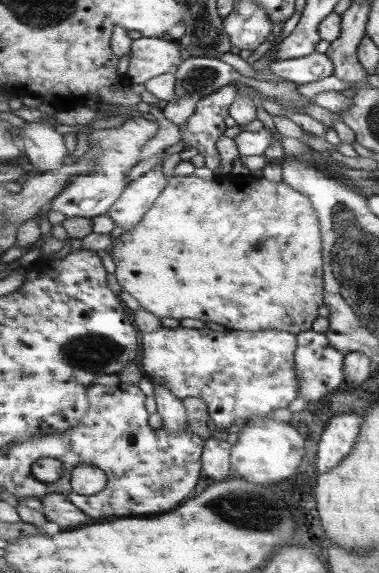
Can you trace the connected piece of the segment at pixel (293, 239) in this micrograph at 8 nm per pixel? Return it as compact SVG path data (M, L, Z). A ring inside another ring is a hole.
M193 174L175 175L169 186L163 191L153 208L142 221L129 232L121 235L114 245L112 256L117 264L117 279L125 290L135 297L141 306L154 312L161 318L197 318L206 322L215 322L235 330L259 332L261 330L283 330L301 334L313 330L315 320L321 316L321 308L326 306L326 262L324 259L324 233L319 211L309 195L295 190L288 182L271 182L263 176L227 175L215 180L205 180Z

